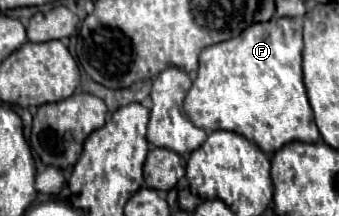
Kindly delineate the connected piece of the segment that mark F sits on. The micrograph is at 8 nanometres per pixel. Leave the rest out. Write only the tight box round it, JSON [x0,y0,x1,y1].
[185,16,321,154]

